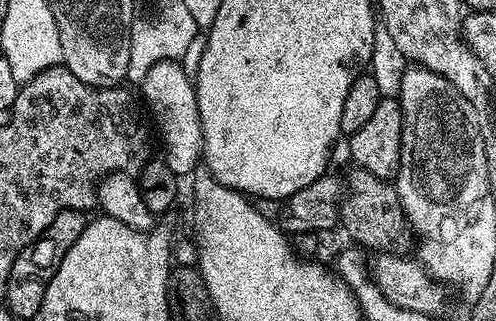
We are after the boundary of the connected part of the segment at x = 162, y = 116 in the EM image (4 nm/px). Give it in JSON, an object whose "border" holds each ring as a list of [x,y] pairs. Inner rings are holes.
{"border":[[[160,62],[146,73],[142,82],[144,99],[152,110],[152,119],[160,130],[160,139],[164,142],[162,158],[177,177],[191,176],[201,166],[204,154],[204,138],[196,100],[196,85],[179,62]]]}

